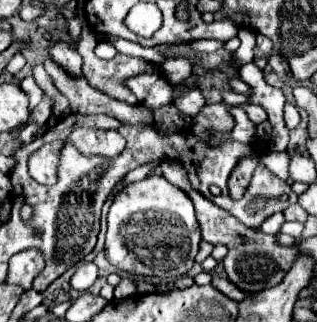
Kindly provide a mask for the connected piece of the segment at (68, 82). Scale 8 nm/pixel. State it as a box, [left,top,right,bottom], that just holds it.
[46,57,152,123]

